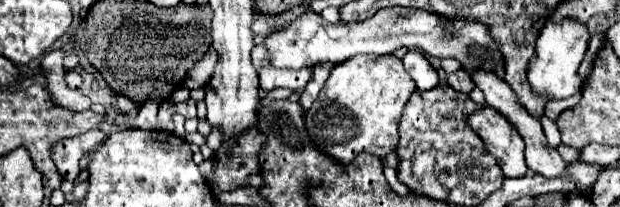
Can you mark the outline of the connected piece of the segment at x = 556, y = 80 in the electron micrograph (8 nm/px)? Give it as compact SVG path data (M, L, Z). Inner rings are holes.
M566 17L558 23L548 21L536 39L536 53L530 59L528 81L532 89L546 99L566 99L578 93L582 87L582 81L578 77L578 67L584 59L588 43L590 43L590 33L586 23L580 23L578 19L572 17Z

